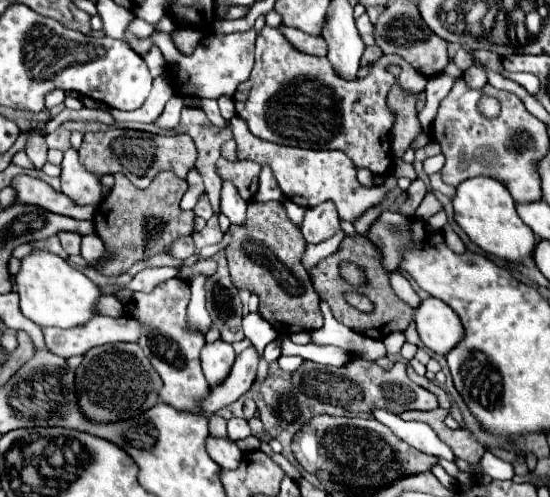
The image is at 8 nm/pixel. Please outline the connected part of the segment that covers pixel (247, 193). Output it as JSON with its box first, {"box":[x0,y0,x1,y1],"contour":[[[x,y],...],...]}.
{"box":[216,157,260,201],"contour":[[[220,157],[216,161],[216,173],[220,175],[220,179],[232,181],[244,201],[252,201],[252,197],[254,197],[254,193],[258,189],[258,175],[260,175],[258,163],[228,161],[228,159]]]}

